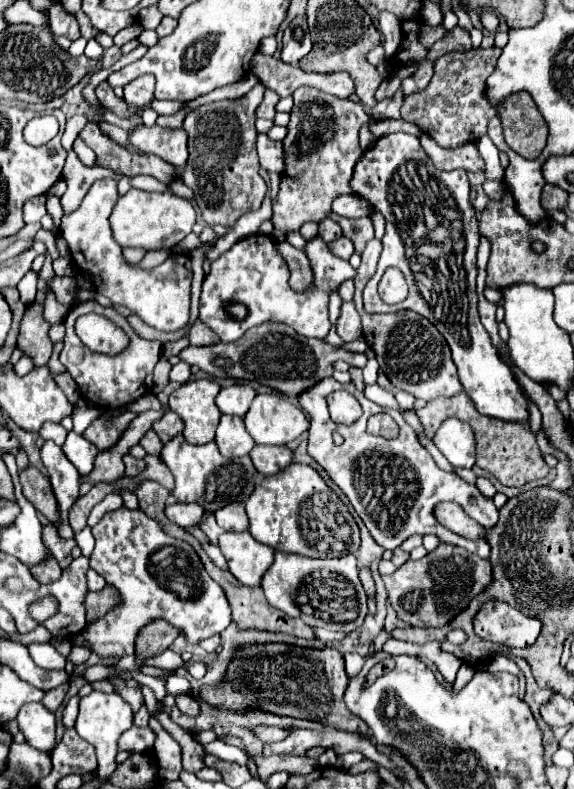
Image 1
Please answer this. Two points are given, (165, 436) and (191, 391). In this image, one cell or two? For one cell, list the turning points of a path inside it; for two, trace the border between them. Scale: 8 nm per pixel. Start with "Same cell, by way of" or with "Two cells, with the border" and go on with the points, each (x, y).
Two cells, with the border (166, 408), (172, 410), (172, 412), (175, 412), (182, 419), (182, 422), (184, 423), (184, 431), (182, 433)

